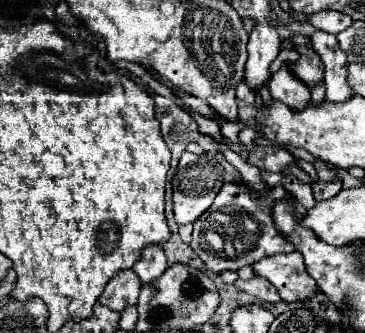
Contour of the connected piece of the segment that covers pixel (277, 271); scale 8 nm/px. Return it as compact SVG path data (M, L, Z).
M298 251L264 257L262 261L254 263L252 269L256 275L268 279L278 289L282 301L308 299L318 291Z

